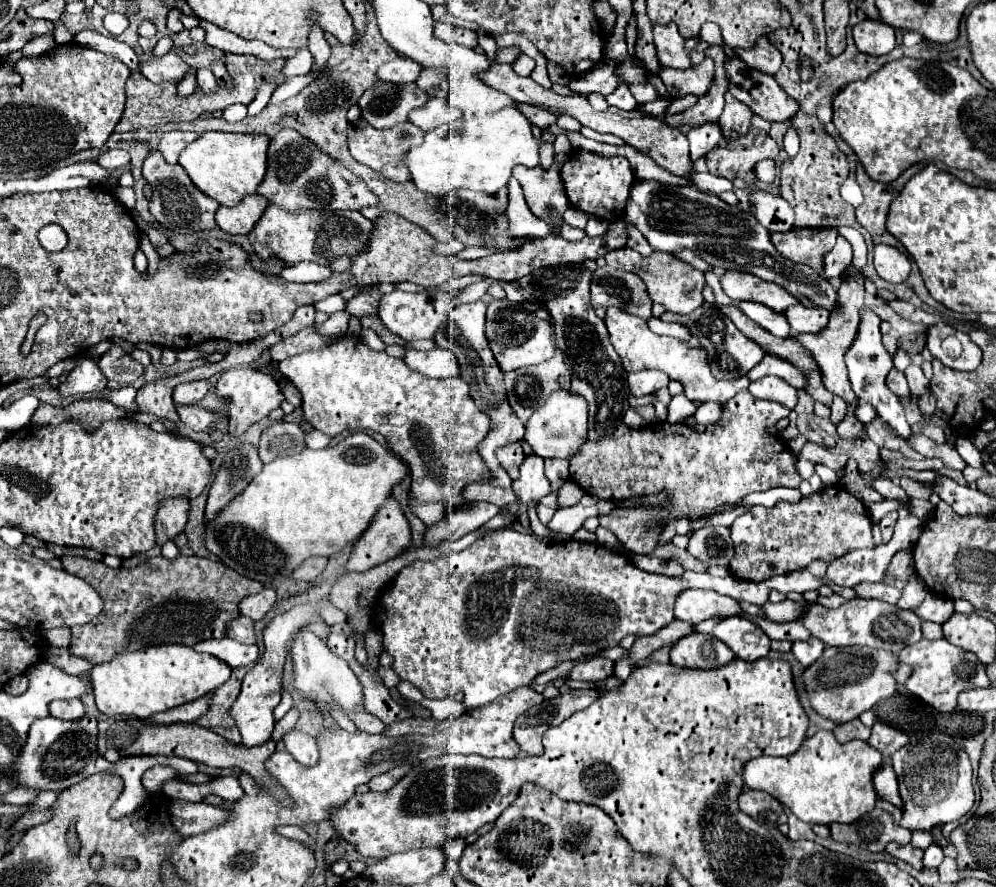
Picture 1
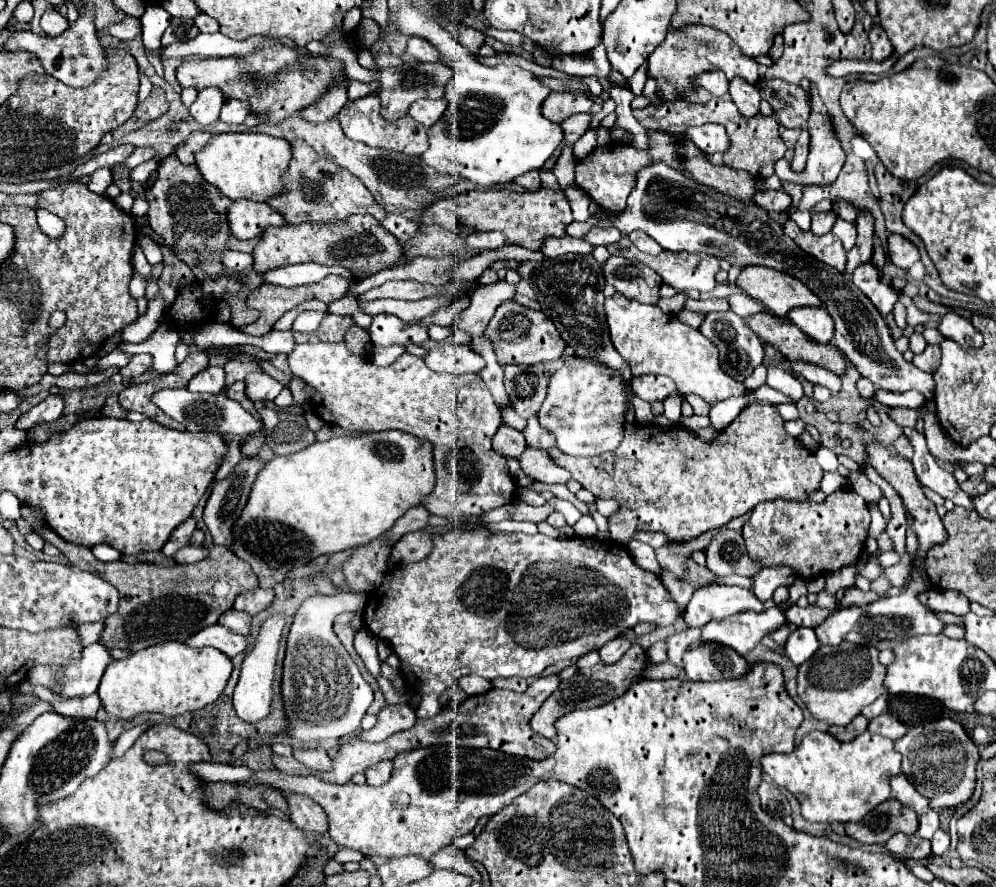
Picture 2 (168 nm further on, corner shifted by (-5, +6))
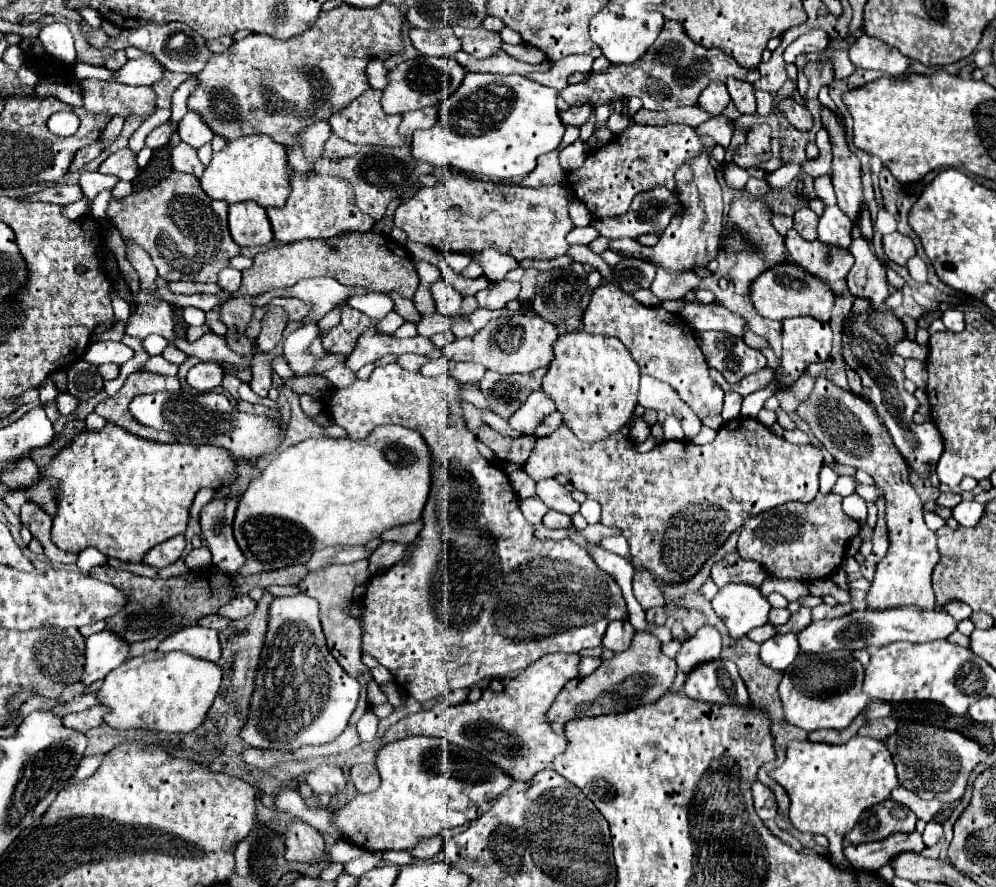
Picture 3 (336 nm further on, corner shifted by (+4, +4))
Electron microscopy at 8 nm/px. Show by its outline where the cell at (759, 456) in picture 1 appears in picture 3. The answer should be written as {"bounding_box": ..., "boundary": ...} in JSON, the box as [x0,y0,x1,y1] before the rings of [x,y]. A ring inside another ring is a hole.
{"bounding_box":[523,416,823,584],"boundary":[[[739,416],[726,422],[711,444],[695,446],[689,440],[663,440],[647,454],[635,452],[633,442],[623,438],[619,432],[601,442],[581,442],[563,422],[551,436],[539,438],[537,448],[523,470],[533,480],[565,474],[579,492],[601,504],[601,524],[619,528],[627,538],[629,558],[635,568],[651,572],[657,584],[681,584],[693,578],[709,560],[709,556],[713,556],[727,542],[727,538],[743,526],[747,518],[785,502],[811,502],[819,492],[821,466],[823,454],[817,446],[791,444],[785,438],[773,435],[770,428],[758,420]]]}

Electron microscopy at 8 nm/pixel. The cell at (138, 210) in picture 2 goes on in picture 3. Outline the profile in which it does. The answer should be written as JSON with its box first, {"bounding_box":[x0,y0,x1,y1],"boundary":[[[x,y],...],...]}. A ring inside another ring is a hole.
{"bounding_box":[99,148,139,180],"boundary":[[[121,148],[115,154],[111,154],[101,166],[99,166],[101,174],[113,174],[119,180],[133,180],[139,172],[137,166],[137,154],[131,148]]]}

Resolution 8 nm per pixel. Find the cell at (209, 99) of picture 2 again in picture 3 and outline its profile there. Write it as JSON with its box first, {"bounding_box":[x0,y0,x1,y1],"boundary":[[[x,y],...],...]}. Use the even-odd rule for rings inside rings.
{"bounding_box":[179,112,213,150],"boundary":[[[187,112],[183,116],[183,120],[179,122],[179,136],[181,142],[189,144],[195,150],[199,150],[203,144],[209,144],[213,140],[213,132],[195,112]]]}

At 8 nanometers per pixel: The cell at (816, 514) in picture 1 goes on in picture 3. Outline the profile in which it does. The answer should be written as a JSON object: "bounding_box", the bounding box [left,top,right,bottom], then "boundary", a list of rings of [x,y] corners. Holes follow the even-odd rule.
{"bounding_box":[737,494,861,582],"boundary":[[[817,494],[813,502],[787,502],[775,510],[749,518],[741,532],[737,552],[743,560],[759,562],[771,578],[793,578],[813,582],[831,576],[845,558],[847,542],[857,536],[861,524],[841,510],[841,496]]]}

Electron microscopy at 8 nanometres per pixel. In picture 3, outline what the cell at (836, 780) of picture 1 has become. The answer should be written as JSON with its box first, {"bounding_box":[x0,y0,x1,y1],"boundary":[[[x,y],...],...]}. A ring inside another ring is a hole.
{"bounding_box":[769,736,899,868],"boundary":[[[853,736],[839,746],[793,740],[789,742],[787,760],[771,770],[769,776],[779,782],[791,798],[791,824],[801,832],[827,836],[829,858],[843,868],[851,866],[843,856],[845,834],[857,824],[863,810],[887,800],[891,790],[899,786],[895,764],[885,742],[865,736]]]}

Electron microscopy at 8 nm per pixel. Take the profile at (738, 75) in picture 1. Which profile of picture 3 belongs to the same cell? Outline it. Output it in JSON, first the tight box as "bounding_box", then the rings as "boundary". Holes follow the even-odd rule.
{"bounding_box":[779,98,813,132],"boundary":[[[785,98],[779,102],[779,108],[783,110],[785,118],[789,120],[789,124],[801,132],[807,132],[813,128],[813,116],[809,114],[807,108],[803,108],[801,104],[797,104],[791,98]]]}

